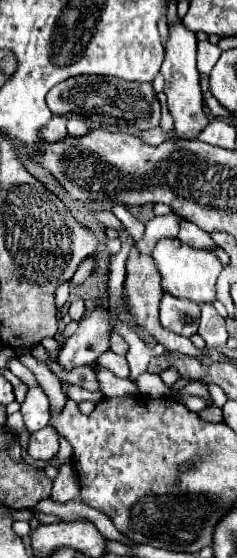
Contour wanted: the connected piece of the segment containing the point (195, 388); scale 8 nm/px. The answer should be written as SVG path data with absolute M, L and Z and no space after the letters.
M191 381L191 383L187 383L183 389L175 391L173 395L175 395L175 397L179 397L183 391L185 391L185 393L191 393L191 395L199 395L199 397L203 397L203 399L209 399L209 405L213 403L213 399L209 397L209 391L207 391L205 383L201 383L201 381Z

